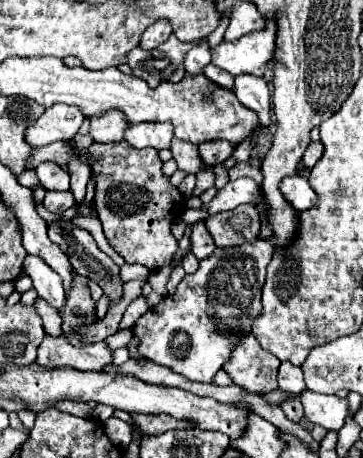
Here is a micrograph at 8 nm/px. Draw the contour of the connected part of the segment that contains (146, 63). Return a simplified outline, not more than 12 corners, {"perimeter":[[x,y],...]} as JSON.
{"perimeter":[[169,36],[153,50],[133,48],[127,64],[149,86],[177,82],[195,42]]}

